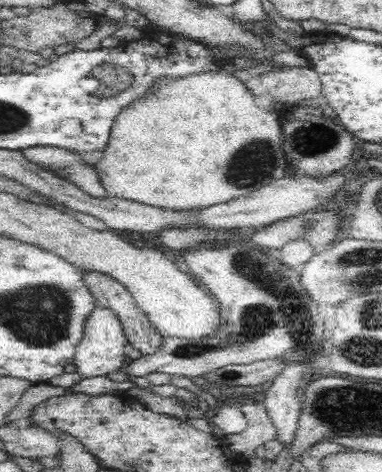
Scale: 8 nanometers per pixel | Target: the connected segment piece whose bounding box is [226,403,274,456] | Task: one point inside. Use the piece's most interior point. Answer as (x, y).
(259, 430)

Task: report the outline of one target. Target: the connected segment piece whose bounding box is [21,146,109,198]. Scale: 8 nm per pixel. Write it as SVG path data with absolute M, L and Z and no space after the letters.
M51 146L30 147L21 152L32 163L39 164L41 168L55 170L59 176L72 181L92 196L109 196L100 184L94 167L84 165L76 152Z

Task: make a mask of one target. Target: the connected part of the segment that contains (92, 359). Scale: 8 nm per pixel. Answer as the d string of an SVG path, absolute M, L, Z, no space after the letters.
M92 295L92 310L82 322L82 334L76 342L74 364L77 371L85 378L105 376L121 368L125 359L127 342L119 316L107 306L102 306Z

